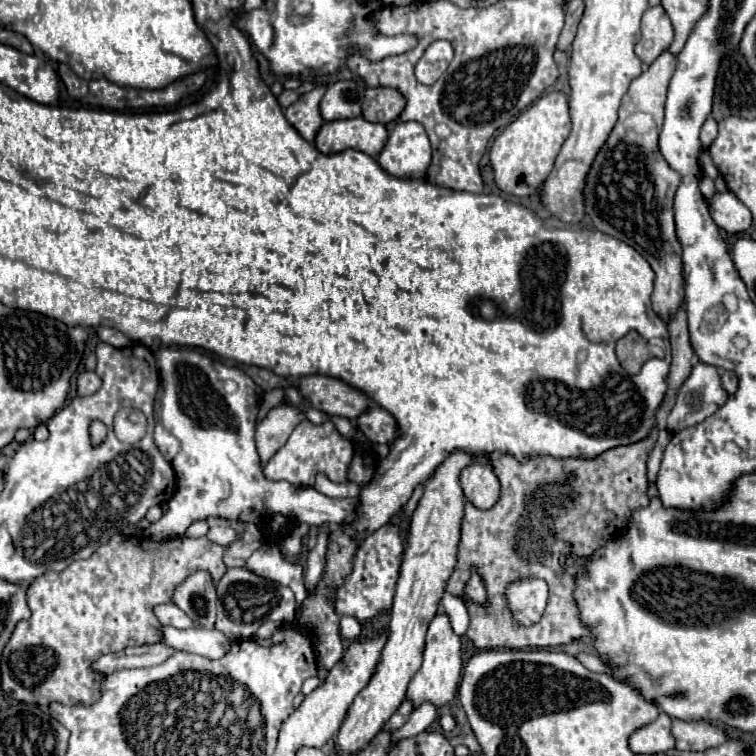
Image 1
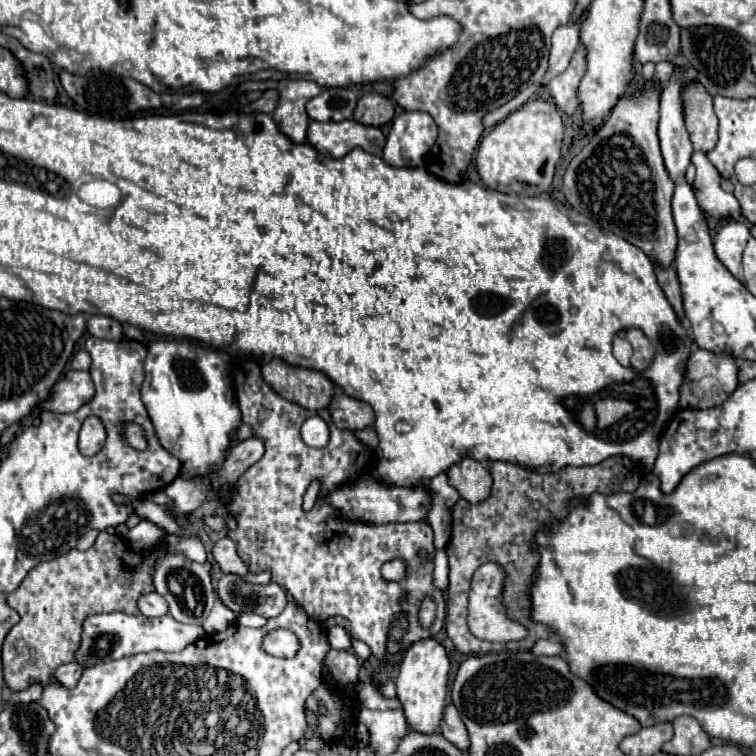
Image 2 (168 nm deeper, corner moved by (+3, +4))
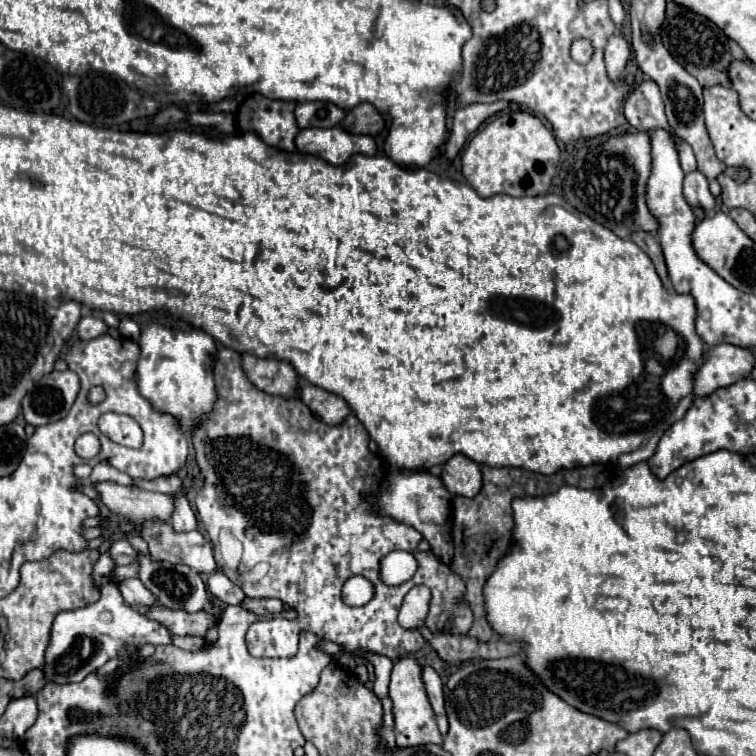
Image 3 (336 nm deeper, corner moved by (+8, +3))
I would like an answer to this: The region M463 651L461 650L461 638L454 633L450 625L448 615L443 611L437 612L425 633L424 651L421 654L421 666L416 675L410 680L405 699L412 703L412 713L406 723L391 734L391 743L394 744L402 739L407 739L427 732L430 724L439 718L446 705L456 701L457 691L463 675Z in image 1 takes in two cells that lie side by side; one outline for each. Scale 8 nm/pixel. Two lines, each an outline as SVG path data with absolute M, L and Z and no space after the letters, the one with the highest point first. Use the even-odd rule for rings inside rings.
M437 612L425 633L424 651L421 654L421 666L410 680L405 699L412 703L413 709L418 709L423 703L434 705L439 711L444 710L446 703L456 701L457 691L463 675L463 651L461 638L454 633L448 615Z
M423 703L418 709L413 709L408 716L406 723L397 731L391 734L391 743L394 744L402 739L407 739L419 735L419 733L427 732L430 724L439 718L441 711L430 703Z

